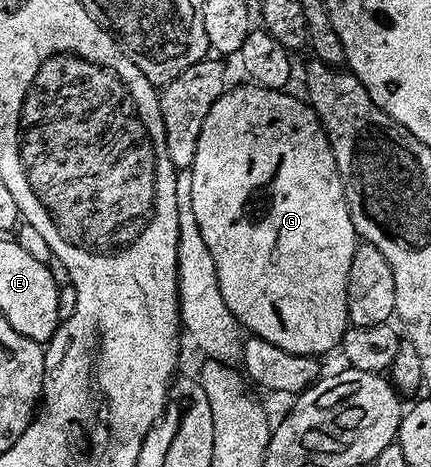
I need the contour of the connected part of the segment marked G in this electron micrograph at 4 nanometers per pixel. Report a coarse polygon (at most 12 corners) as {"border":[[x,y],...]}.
{"border":[[223,92],[193,219],[248,334],[319,357],[357,244],[306,100]]}

